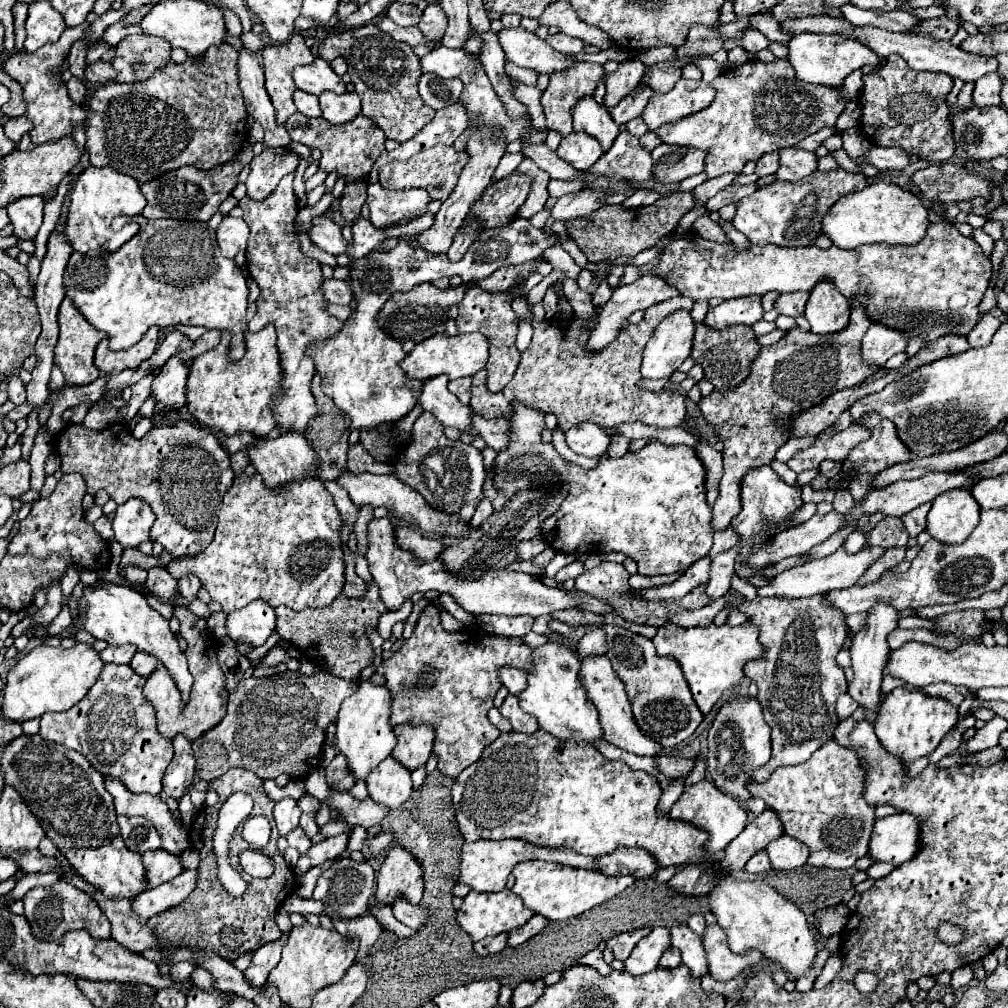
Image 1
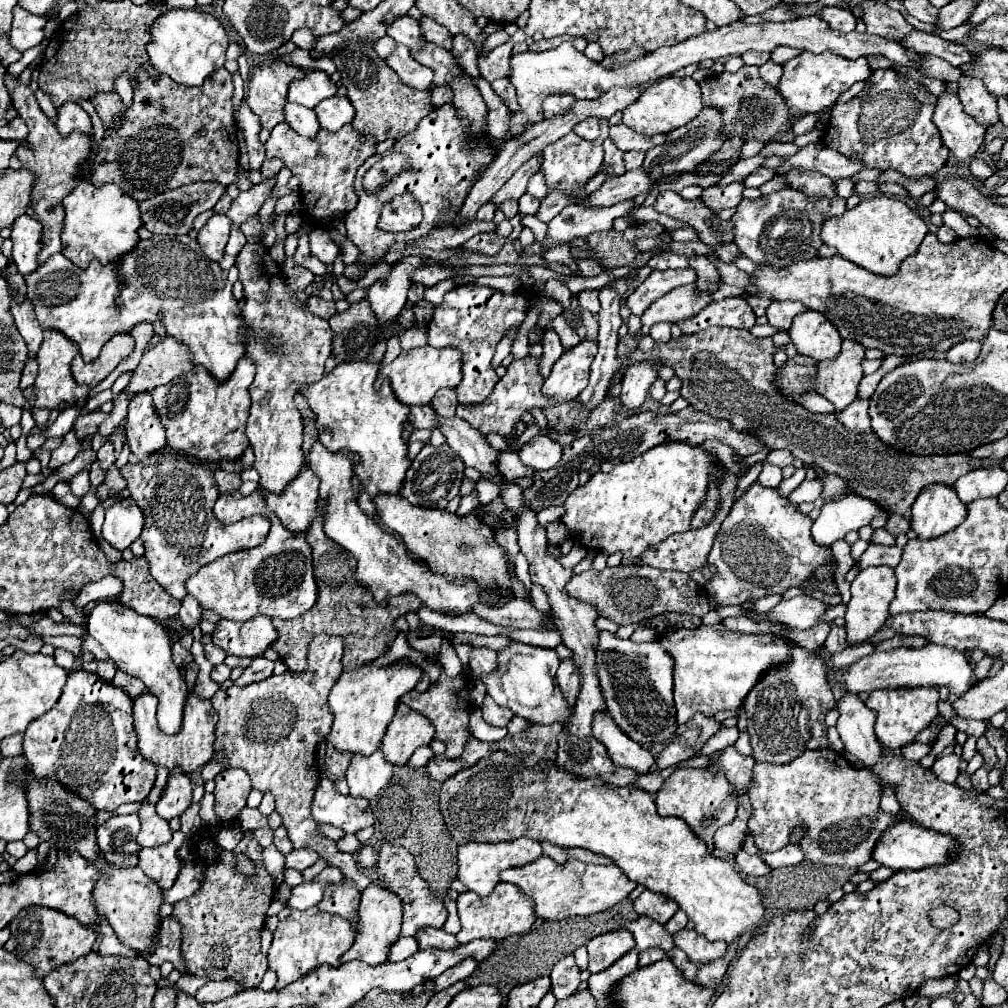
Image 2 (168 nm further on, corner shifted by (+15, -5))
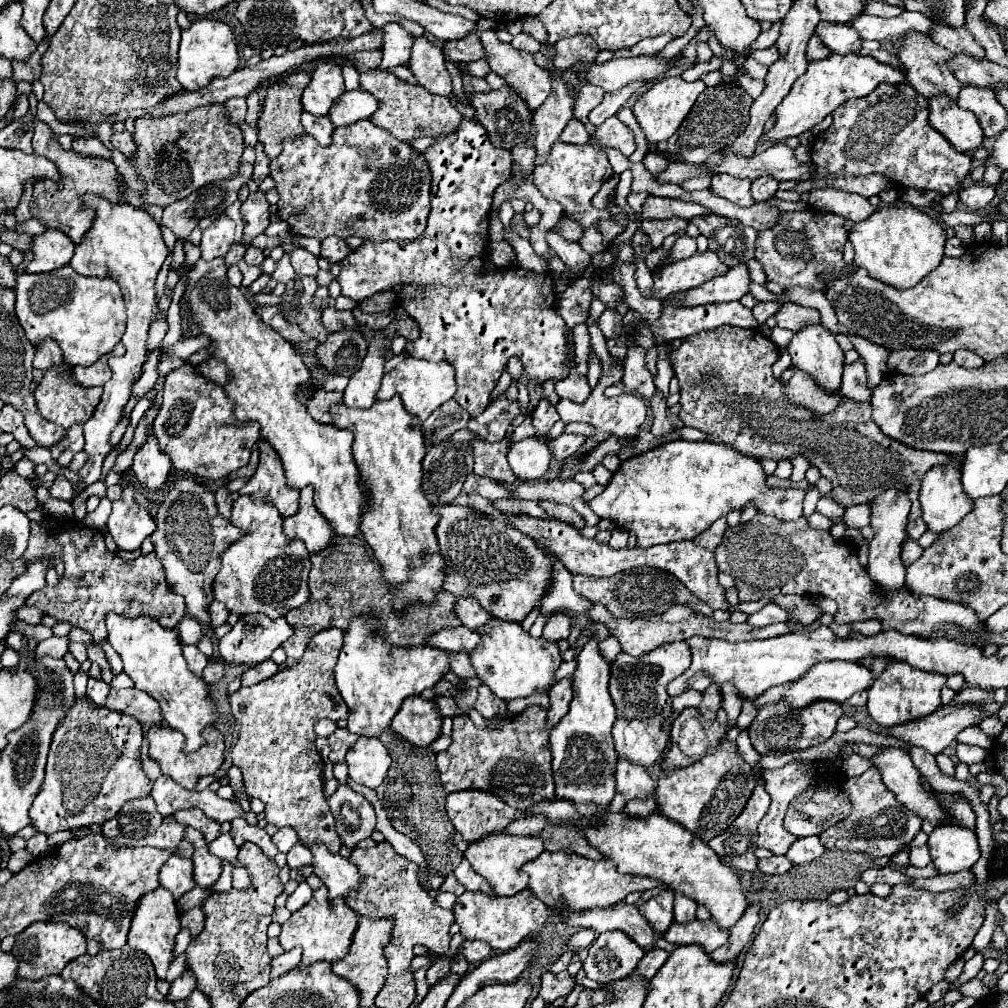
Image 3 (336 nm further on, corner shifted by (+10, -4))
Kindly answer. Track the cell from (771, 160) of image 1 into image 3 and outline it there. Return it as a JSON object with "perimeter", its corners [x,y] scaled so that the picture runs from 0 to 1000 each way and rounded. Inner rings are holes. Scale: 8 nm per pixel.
{"perimeter":[[[752,176],[746,180],[746,195],[750,199],[760,199],[768,193],[768,189],[772,188],[772,178],[766,178],[766,176]]]}

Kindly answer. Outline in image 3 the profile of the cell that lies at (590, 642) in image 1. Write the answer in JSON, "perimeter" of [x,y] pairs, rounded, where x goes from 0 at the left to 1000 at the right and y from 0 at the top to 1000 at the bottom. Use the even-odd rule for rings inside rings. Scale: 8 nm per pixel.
{"perimeter":[[[563,672],[556,674],[544,689],[546,689],[544,713],[546,713],[546,721],[550,721],[563,707],[563,701],[567,695],[567,674],[563,674]]]}

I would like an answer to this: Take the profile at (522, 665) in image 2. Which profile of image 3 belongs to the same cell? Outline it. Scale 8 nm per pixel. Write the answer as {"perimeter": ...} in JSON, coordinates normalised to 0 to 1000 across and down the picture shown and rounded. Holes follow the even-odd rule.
{"perimeter":[[[496,616],[490,622],[482,622],[482,626],[474,626],[478,630],[478,640],[466,648],[468,660],[474,668],[474,674],[496,693],[508,695],[516,691],[526,691],[532,688],[546,686],[552,678],[550,668],[558,658],[558,650],[550,636],[542,636],[540,632],[526,632],[516,618]]]}

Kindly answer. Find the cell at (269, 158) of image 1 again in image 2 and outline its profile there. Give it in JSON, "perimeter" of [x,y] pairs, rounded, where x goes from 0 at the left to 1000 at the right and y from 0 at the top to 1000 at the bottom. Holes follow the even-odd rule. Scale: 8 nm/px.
{"perimeter":[[[271,179],[267,181],[259,181],[255,185],[249,185],[249,188],[245,190],[239,190],[235,198],[231,198],[225,214],[231,218],[233,224],[239,224],[247,214],[255,212],[261,204],[261,200],[265,198],[267,190],[271,187]]]}

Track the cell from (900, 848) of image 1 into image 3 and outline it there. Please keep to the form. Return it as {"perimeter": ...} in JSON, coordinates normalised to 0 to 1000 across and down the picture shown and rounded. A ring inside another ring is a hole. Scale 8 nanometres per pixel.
{"perimeter":[[[931,818],[921,830],[921,842],[931,868],[962,862],[972,852],[968,826],[952,818]]]}

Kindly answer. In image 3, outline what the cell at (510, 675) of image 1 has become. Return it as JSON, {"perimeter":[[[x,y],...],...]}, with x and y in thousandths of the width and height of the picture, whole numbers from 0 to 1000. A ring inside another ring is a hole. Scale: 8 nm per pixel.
{"perimeter":[[[456,620],[452,624],[435,626],[433,630],[427,632],[427,636],[423,636],[423,640],[427,640],[427,642],[435,642],[440,646],[460,646],[460,648],[470,646],[476,638],[478,638],[478,630],[466,626],[460,620]]]}

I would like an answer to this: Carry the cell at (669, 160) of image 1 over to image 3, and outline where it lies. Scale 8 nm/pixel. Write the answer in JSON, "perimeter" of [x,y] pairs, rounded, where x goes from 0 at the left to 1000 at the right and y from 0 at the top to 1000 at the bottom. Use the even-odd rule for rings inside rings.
{"perimeter":[[[714,82],[710,86],[700,86],[700,90],[692,96],[692,102],[688,102],[685,114],[673,126],[673,130],[665,138],[655,140],[651,148],[671,156],[677,162],[696,162],[702,158],[702,154],[724,144],[732,134],[736,134],[742,122],[746,100],[748,98],[728,82]]]}

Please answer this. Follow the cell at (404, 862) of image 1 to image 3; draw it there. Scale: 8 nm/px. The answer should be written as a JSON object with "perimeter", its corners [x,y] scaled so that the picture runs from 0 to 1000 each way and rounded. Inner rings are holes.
{"perimeter":[[[355,908],[355,920],[351,924],[345,947],[341,951],[337,951],[335,955],[329,955],[329,963],[333,967],[347,971],[355,979],[355,983],[359,983],[359,999],[371,995],[371,989],[375,987],[375,983],[379,981],[379,977],[383,973],[385,951],[381,947],[381,941],[383,941],[383,936],[387,936],[389,920],[391,920],[391,912],[387,912],[387,910],[367,912],[363,908]]]}

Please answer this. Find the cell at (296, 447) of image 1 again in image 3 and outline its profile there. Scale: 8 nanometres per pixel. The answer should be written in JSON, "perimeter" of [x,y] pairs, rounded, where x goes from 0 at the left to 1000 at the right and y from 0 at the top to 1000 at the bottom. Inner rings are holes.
{"perimeter":[[[306,481],[298,487],[296,507],[288,513],[282,513],[282,531],[288,535],[300,535],[308,549],[317,547],[327,539],[331,527],[323,515],[312,503],[312,483]]]}

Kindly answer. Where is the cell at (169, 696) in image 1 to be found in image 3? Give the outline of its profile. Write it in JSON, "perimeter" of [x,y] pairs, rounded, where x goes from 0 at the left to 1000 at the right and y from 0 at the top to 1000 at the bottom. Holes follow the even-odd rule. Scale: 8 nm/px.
{"perimeter":[[[151,719],[147,721],[147,727],[145,727],[145,733],[149,737],[149,745],[147,749],[151,753],[155,753],[159,757],[159,763],[163,769],[171,771],[179,781],[185,781],[185,783],[192,783],[196,771],[200,769],[210,769],[216,765],[216,761],[220,759],[222,755],[222,729],[212,721],[212,719],[206,719],[202,725],[200,725],[200,731],[202,731],[202,741],[198,741],[196,745],[190,745],[190,747],[183,747],[183,729],[179,725],[173,725],[169,723],[167,719]]]}

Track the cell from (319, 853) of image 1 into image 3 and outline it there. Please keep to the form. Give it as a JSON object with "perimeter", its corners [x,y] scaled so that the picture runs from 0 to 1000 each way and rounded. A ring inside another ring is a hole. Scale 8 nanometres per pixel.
{"perimeter":[[[294,836],[294,838],[286,844],[284,852],[286,852],[286,860],[288,860],[288,862],[298,862],[298,860],[302,860],[302,858],[308,858],[312,850],[310,850],[310,844],[308,844],[306,840],[300,840],[298,836]]]}

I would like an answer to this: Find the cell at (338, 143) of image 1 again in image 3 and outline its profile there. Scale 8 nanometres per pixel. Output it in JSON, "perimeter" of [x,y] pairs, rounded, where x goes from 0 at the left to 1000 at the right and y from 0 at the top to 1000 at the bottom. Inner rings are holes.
{"perimeter":[[[365,118],[333,128],[325,146],[315,144],[308,134],[282,138],[280,152],[268,160],[268,176],[274,180],[274,189],[278,193],[278,215],[288,221],[288,229],[317,239],[327,233],[337,237],[353,233],[375,239],[413,237],[419,233],[427,211],[427,168],[423,160],[405,142],[395,140]]]}

